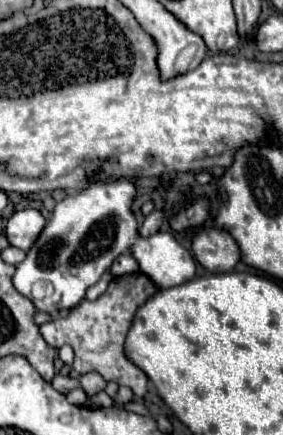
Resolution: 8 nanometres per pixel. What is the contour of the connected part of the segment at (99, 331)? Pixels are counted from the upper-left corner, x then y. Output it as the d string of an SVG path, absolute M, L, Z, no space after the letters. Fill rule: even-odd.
M131 273L123 277L115 277L107 291L95 299L87 301L83 299L79 305L75 305L67 315L59 315L39 327L43 339L59 349L63 343L69 343L75 351L75 371L77 373L89 373L97 371L105 381L117 381L119 385L131 387L135 397L143 397L147 393L147 375L125 355L125 337L133 325L137 309L157 293L157 285L143 273Z

